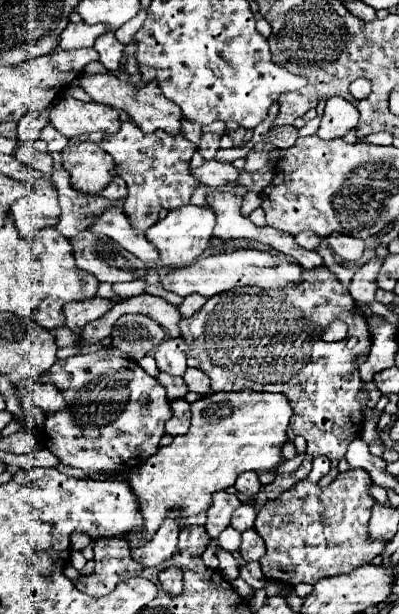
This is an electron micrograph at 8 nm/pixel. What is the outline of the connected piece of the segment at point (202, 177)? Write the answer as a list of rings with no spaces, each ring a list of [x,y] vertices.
[[[206,161],[202,167],[190,169],[190,173],[202,185],[210,185],[210,187],[226,185],[230,181],[236,181],[236,177],[238,177],[238,169],[234,165],[230,165],[230,163],[218,163],[218,161]]]

